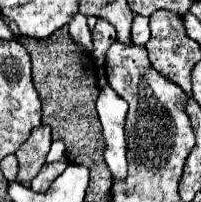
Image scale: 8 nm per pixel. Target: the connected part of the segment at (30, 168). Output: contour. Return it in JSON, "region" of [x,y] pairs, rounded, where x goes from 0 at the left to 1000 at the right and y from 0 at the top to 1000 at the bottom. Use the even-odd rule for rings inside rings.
{"region":[[[199,619],[149,658],[139,698],[90,738],[80,777],[90,777],[90,807],[100,807],[100,856],[90,856],[100,906],[159,896],[189,866],[189,847],[229,807],[249,708],[259,708],[249,629]]]}

